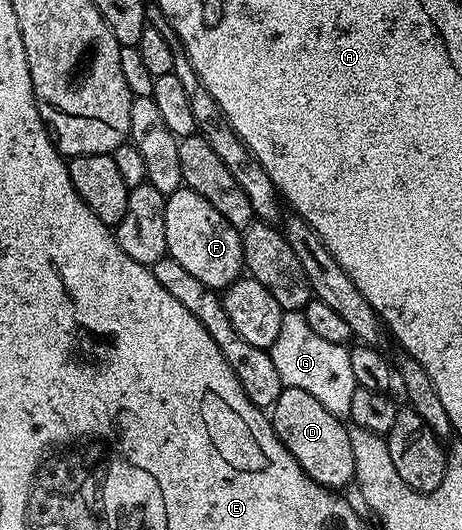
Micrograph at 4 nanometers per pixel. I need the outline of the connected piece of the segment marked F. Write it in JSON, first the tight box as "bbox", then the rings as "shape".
{"bbox":[164,187,243,290],"shape":[[[188,187],[177,188],[166,198],[164,238],[168,255],[180,262],[188,274],[200,278],[204,286],[224,290],[243,275],[241,231],[233,228],[212,202]]]}

